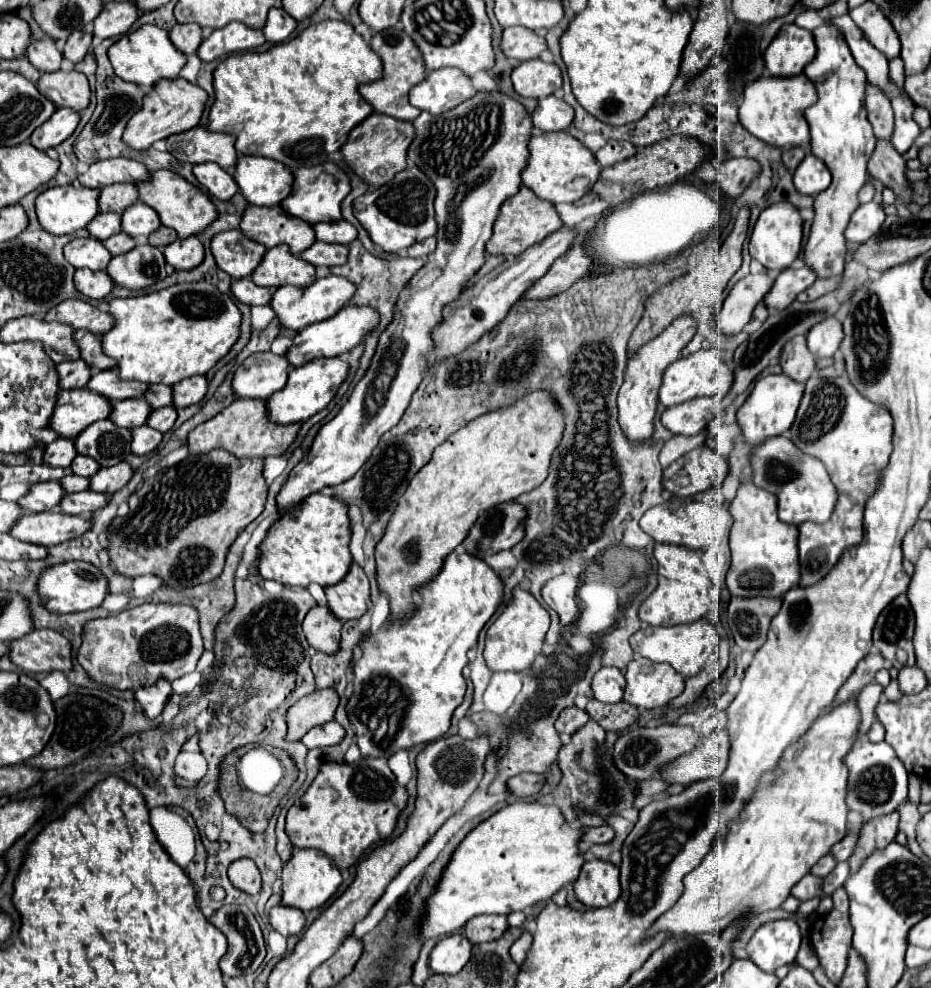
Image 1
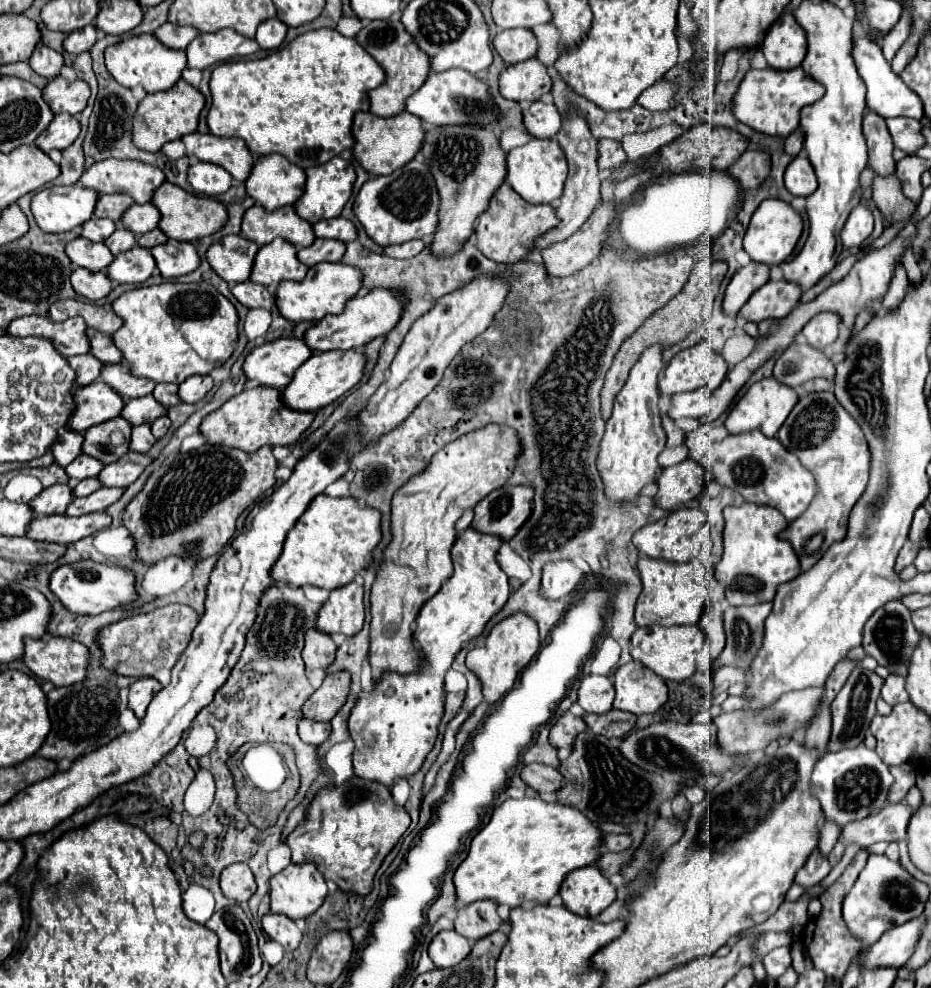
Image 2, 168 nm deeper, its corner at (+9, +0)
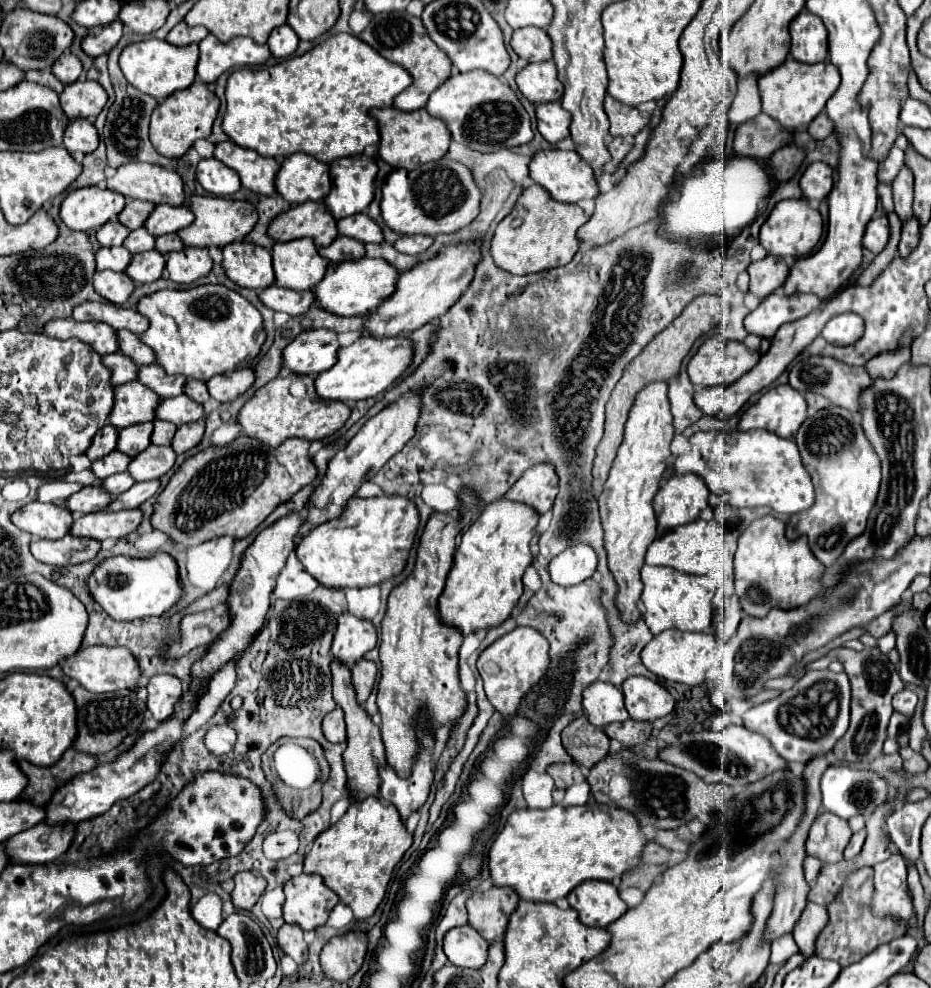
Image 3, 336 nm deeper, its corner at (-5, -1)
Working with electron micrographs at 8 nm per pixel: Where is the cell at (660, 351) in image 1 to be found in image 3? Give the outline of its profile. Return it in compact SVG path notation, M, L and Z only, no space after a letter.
M652 382L644 386L630 410L624 440L618 448L618 456L612 464L610 476L600 494L600 518L604 524L604 544L608 552L608 566L618 582L618 606L626 622L638 618L638 598L642 594L640 568L644 566L644 554L650 542L656 538L656 516L654 516L654 496L658 494L662 474L666 470L666 460L672 456L670 442L674 438L674 418L670 412L668 384Z

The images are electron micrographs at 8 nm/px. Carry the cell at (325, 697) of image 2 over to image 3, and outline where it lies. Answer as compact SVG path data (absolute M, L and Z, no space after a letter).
M358 660L352 668L352 682L356 682L356 700L360 704L366 702L366 698L370 696L372 692L372 686L374 686L374 680L376 680L376 668L374 668L374 662L368 662L368 660Z

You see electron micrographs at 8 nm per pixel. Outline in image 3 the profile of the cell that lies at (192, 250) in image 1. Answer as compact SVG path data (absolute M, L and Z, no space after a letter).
M182 248L168 256L166 270L170 272L170 280L190 284L212 270L212 258L206 248Z

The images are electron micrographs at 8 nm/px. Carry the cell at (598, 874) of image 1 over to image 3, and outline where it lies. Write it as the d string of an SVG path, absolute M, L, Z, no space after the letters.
M586 880L568 894L570 906L578 912L580 920L588 926L606 928L628 910L612 882Z

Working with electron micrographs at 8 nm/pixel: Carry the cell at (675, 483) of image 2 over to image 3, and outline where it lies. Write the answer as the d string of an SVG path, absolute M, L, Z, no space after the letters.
M676 474L662 484L654 498L654 512L658 526L672 530L698 518L700 510L708 506L708 488L698 474Z

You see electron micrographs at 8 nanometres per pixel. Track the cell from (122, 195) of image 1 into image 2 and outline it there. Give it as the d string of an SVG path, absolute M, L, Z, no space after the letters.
M100 195L94 215L108 217L112 221L120 221L120 217L130 205L132 205L132 197L128 195Z

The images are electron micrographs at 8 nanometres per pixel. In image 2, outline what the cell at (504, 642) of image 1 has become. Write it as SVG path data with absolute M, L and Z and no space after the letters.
M516 613L516 615L510 615L508 619L500 621L490 631L484 647L474 647L468 653L466 667L480 679L484 699L488 703L496 703L512 689L518 673L532 661L532 657L538 653L538 649L540 649L538 625L530 617L526 617L524 613Z

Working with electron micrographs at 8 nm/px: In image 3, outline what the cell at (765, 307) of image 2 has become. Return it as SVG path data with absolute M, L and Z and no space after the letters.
M774 292L766 296L756 310L752 310L744 326L750 334L756 334L760 338L772 338L776 330L786 324L794 322L798 318L804 318L812 310L816 310L822 304L822 300L814 294L782 294Z

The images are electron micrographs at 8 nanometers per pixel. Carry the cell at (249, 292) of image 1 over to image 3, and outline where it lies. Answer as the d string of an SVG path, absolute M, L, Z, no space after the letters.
M276 284L268 286L266 290L260 290L258 298L270 310L286 312L290 316L300 316L300 314L308 312L308 308L314 304L314 294L310 290L298 292L298 290L280 288Z

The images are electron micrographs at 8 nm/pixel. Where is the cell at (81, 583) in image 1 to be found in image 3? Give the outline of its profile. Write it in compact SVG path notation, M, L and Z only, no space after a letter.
M156 554L150 558L128 558L112 556L100 562L88 578L90 596L102 606L106 614L114 620L132 622L146 616L162 616L170 610L182 596L178 584L178 566L176 560L168 554Z

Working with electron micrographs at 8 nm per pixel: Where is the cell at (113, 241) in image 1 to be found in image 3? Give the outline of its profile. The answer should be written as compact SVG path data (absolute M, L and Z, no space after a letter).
M138 228L134 232L128 234L126 242L124 242L124 248L130 252L130 254L140 254L140 252L146 252L146 250L152 250L154 248L154 236L146 230L146 228Z

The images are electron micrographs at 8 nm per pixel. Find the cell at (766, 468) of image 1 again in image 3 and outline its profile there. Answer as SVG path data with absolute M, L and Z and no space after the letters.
M770 430L696 432L690 438L690 450L676 458L674 470L678 474L700 474L710 492L718 494L726 504L736 508L770 506L774 512L792 516L808 510L816 496L796 442L778 438Z

